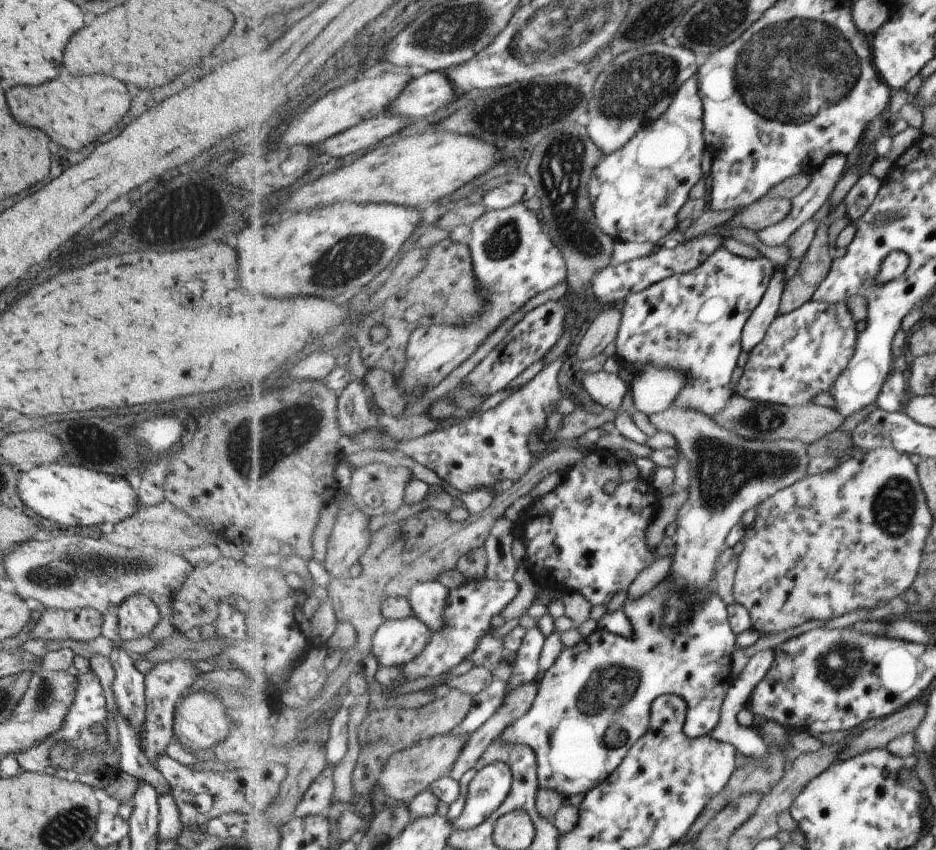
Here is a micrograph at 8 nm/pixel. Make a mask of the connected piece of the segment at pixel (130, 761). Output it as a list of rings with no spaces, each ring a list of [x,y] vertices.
[[[116,710],[115,723],[117,729],[118,751],[120,752],[118,763],[123,772],[135,777],[137,780],[145,779],[154,786],[157,795],[169,793],[167,783],[163,780],[159,771],[149,764],[145,755],[139,748],[136,732],[118,716]]]

